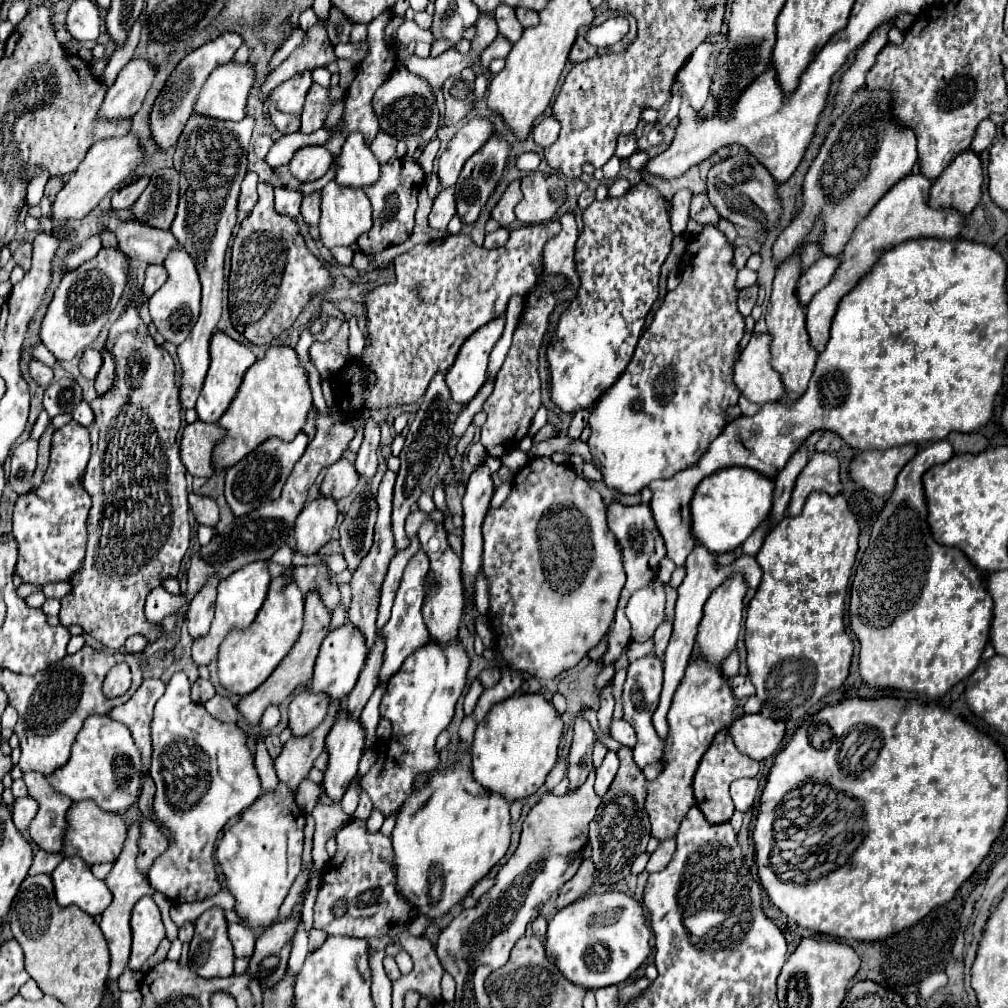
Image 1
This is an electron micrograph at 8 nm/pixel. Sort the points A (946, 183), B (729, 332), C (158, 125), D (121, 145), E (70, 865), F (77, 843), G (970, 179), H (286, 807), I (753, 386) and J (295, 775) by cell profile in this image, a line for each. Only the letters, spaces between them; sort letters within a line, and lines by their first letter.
A G
B
C
D
E
F
H
I
J

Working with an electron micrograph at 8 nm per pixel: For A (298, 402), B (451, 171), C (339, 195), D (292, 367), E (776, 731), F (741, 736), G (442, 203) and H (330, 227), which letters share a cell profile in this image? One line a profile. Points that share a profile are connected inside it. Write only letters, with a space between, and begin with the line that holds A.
A D
B
C H
E F
G

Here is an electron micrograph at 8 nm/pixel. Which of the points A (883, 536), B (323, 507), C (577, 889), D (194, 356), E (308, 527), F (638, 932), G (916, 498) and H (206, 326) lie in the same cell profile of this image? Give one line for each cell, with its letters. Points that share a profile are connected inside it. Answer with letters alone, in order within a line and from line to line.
A G
B E
C
D H
F

